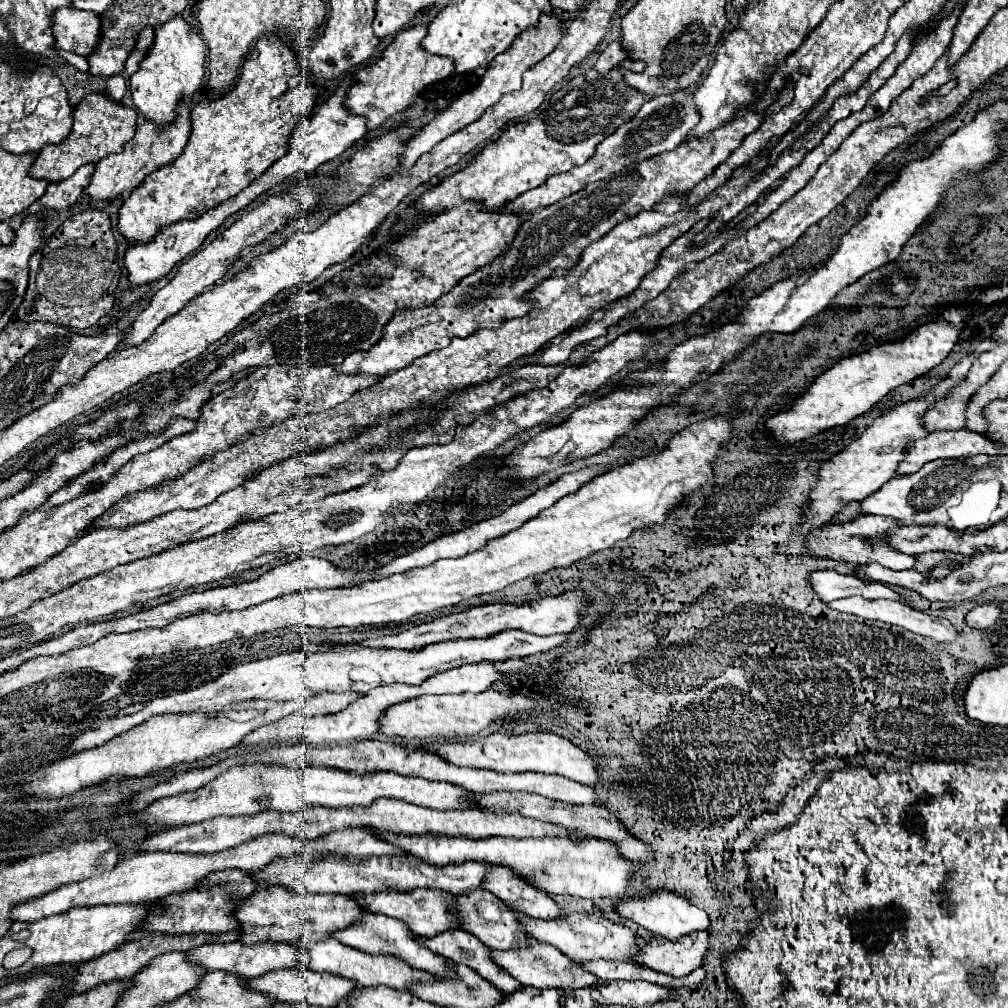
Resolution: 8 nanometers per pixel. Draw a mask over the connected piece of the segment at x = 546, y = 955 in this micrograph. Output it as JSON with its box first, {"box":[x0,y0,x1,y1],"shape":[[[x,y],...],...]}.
{"box":[490,940,600,992],"shape":[[[532,940],[526,948],[492,950],[490,958],[520,984],[528,984],[528,986],[536,986],[536,988],[560,988],[566,992],[566,990],[588,988],[588,986],[600,982],[600,980],[596,980],[596,976],[590,976],[590,972],[576,968],[576,962],[568,960],[568,956],[560,954],[560,950],[556,950],[548,944],[538,944],[536,940]]]}

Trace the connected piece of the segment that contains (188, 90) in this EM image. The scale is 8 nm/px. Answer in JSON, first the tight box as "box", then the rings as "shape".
{"box":[130,14,206,126],"shape":[[[180,14],[172,20],[154,26],[154,42],[148,48],[144,60],[140,62],[138,72],[130,76],[130,88],[136,110],[146,118],[156,122],[158,126],[170,124],[176,116],[176,106],[184,96],[192,96],[204,76],[206,62],[206,46],[202,38],[184,22]]]}

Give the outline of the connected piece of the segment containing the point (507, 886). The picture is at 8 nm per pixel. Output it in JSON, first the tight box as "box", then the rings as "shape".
{"box":[482,866,562,920],"shape":[[[496,866],[486,872],[482,878],[482,888],[492,892],[514,912],[522,912],[530,918],[548,920],[562,914],[552,898],[548,898],[542,890],[532,888],[528,882],[522,882],[514,872],[508,872],[508,868]]]}

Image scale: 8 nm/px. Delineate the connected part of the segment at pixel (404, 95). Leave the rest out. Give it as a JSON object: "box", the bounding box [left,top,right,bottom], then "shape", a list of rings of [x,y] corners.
{"box":[346,24,454,130],"shape":[[[418,24],[410,30],[402,30],[378,60],[358,68],[358,84],[348,90],[346,106],[350,108],[350,112],[360,114],[368,120],[368,130],[376,130],[386,118],[406,110],[418,98],[424,86],[454,74],[452,58],[436,56],[422,48],[422,38],[426,36],[426,32],[428,24]]]}

